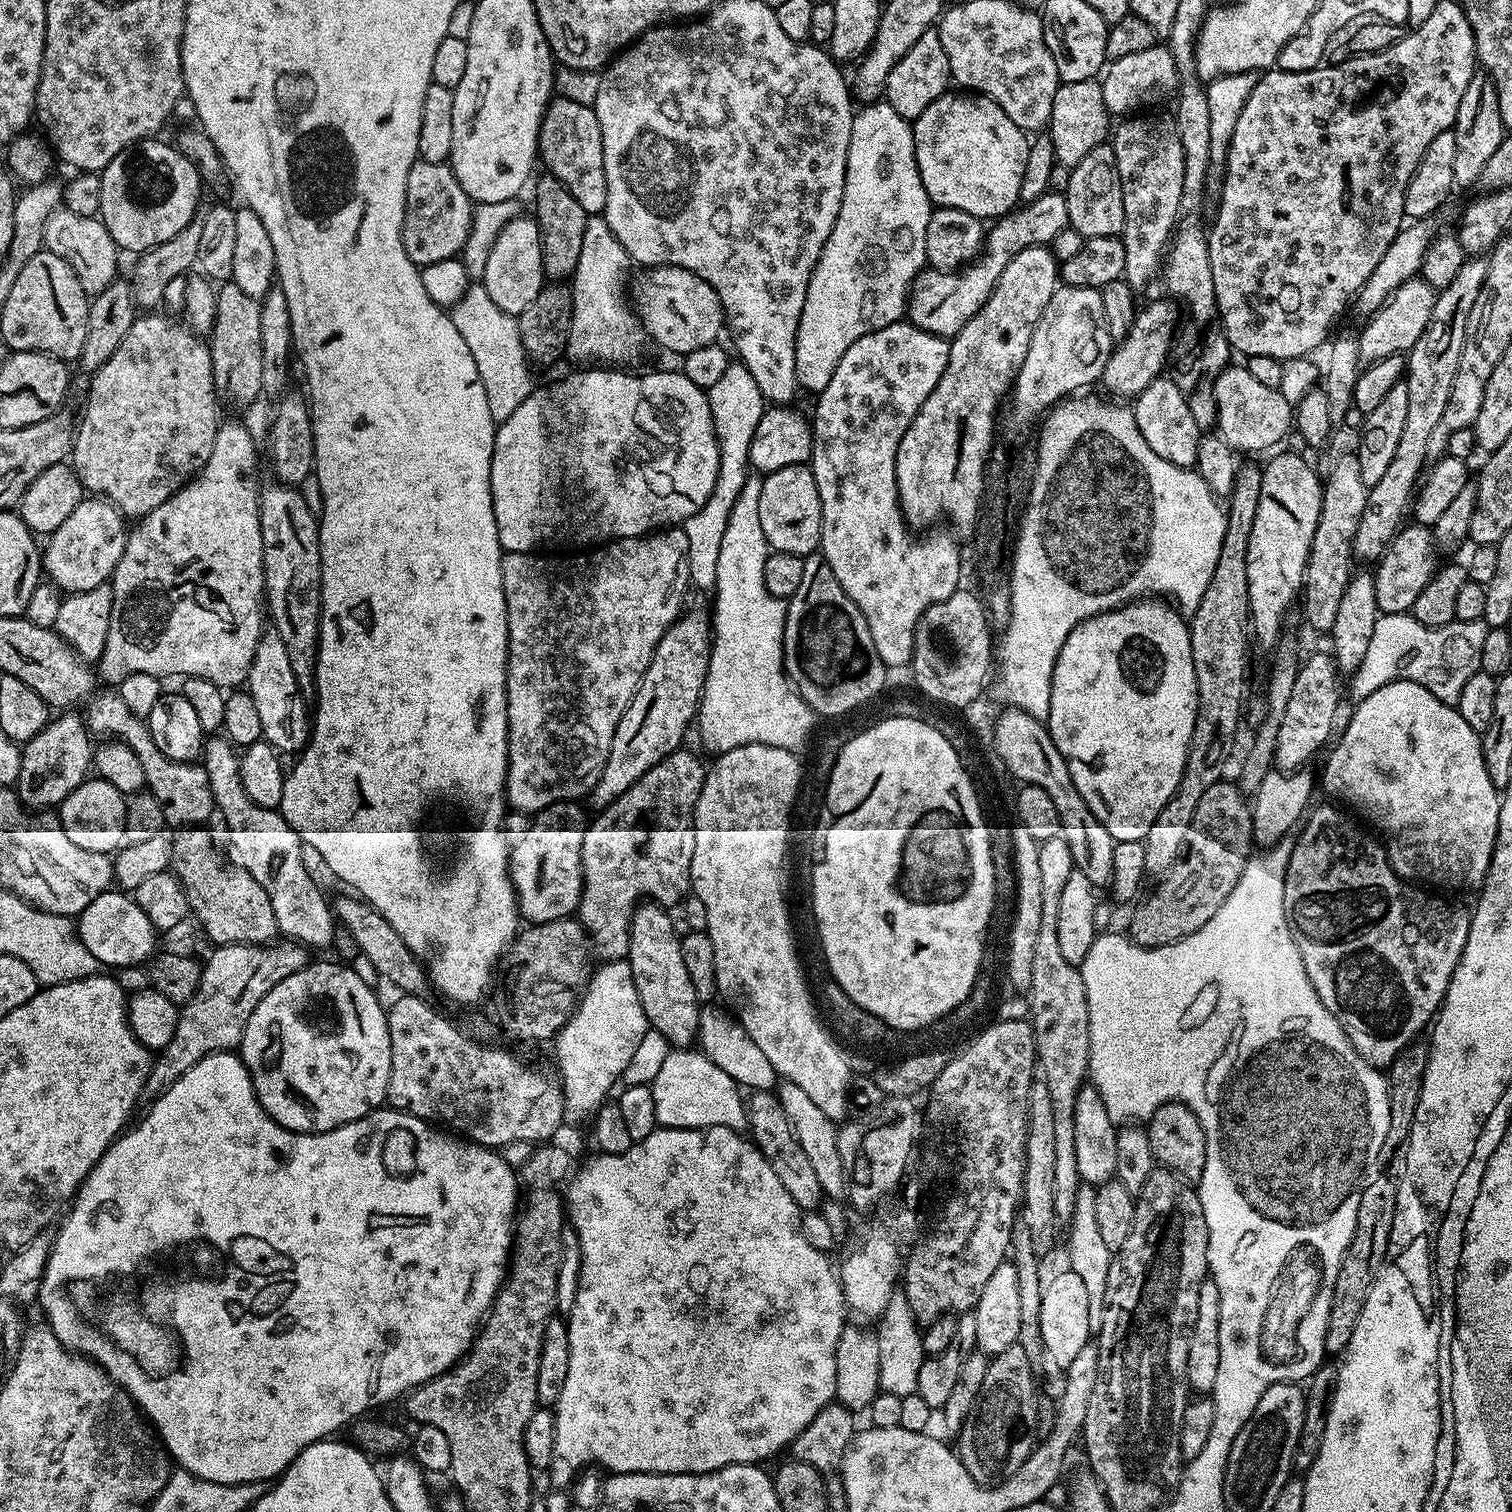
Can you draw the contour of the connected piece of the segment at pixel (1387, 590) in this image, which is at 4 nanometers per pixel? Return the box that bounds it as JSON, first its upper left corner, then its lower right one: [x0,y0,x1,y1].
[1374,522,1438,615]

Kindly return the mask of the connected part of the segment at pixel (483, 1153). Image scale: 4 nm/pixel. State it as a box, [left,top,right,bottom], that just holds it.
[38,1050,518,1484]

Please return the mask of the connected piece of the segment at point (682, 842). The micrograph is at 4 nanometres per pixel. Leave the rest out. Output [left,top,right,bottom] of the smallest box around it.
[578,750,706,961]

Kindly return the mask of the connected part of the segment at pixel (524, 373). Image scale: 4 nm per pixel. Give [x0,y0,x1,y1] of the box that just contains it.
[450,283,533,422]

